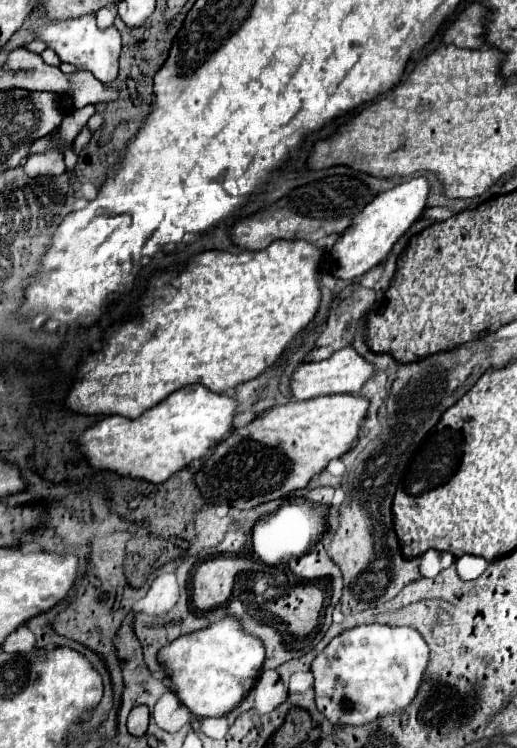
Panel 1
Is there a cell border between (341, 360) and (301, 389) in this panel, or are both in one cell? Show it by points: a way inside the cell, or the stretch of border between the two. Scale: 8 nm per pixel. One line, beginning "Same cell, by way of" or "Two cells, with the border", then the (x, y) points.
Same cell, by way of (319, 376)

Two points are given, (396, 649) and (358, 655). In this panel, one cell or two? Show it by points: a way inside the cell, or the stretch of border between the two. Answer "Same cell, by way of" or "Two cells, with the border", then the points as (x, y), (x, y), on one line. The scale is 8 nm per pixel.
Same cell, by way of (377, 656)

